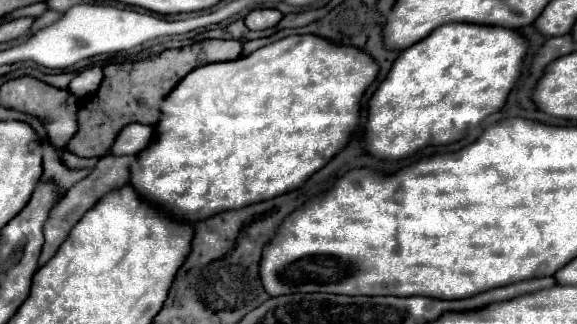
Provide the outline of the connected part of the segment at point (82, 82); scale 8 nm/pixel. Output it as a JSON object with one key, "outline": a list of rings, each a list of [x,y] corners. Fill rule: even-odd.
{"outline":[[[94,66],[94,68],[86,68],[80,74],[76,74],[76,78],[70,82],[68,90],[76,98],[84,98],[84,96],[90,96],[92,92],[96,92],[100,82],[102,82],[102,70],[98,66]]]}

